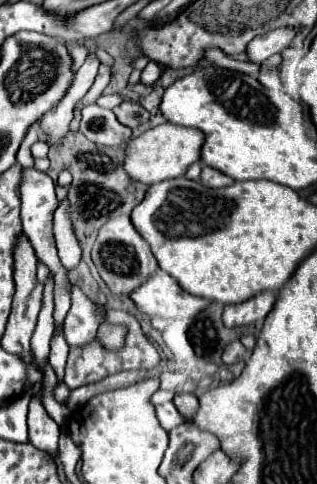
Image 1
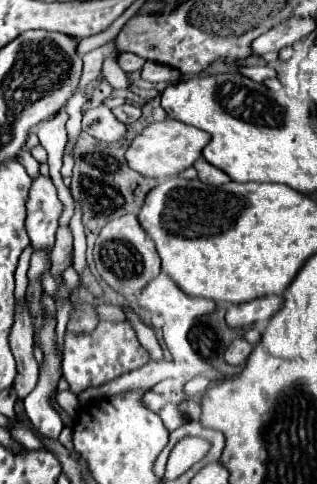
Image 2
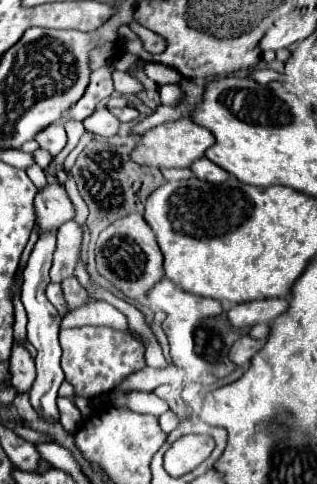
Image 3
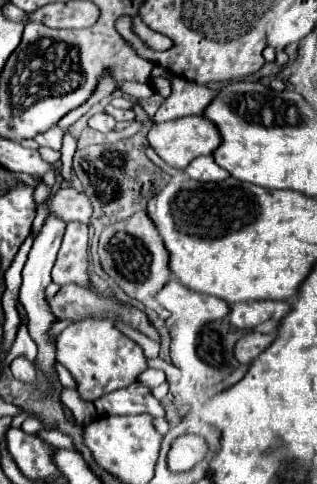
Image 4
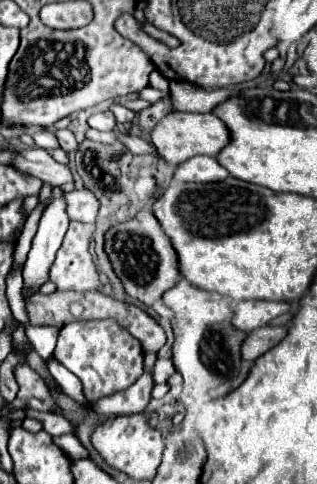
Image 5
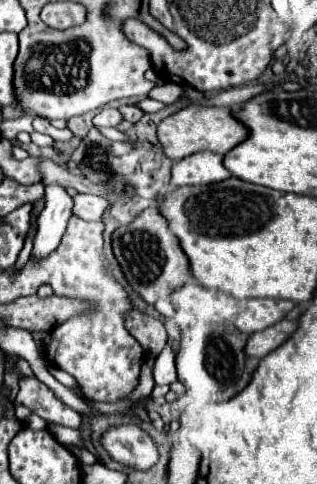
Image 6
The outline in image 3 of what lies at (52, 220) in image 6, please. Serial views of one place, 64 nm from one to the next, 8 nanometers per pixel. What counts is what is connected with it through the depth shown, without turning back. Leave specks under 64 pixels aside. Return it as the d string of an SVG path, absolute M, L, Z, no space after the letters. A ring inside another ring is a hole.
M50 230L50 232L42 232L38 242L34 244L32 252L30 252L30 258L26 262L26 268L22 272L24 276L24 284L22 284L22 304L28 312L28 340L32 342L34 348L38 348L38 356L34 358L36 362L36 380L34 380L34 386L32 386L32 392L30 392L30 402L36 410L40 410L42 416L50 418L50 420L58 420L60 412L56 408L56 396L58 396L58 388L60 384L64 382L64 372L60 368L60 356L62 356L62 350L60 350L60 344L58 344L58 332L60 332L60 314L58 310L48 302L44 290L50 282L50 266L52 266L52 254L56 250L56 230Z

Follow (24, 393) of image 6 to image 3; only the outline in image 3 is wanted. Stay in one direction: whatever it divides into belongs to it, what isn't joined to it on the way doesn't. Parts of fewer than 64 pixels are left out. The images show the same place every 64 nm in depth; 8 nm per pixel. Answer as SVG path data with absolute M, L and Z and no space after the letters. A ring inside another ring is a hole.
M22 346L12 348L10 372L12 372L12 384L18 392L26 392L32 388L32 382L36 378L36 366L32 356L26 352L26 348Z

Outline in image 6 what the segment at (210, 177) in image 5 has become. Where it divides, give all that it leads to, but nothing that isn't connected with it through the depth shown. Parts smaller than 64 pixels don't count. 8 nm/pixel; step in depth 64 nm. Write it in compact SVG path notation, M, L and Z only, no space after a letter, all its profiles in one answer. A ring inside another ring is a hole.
M196 152L192 156L174 162L170 186L206 186L216 184L232 174L224 168L224 156L216 152Z

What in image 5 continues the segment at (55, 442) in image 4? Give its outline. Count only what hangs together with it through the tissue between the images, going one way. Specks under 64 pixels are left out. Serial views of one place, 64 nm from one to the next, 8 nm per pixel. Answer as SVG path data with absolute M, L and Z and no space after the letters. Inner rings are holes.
M56 436L54 440L70 458L88 458L88 450L80 444L76 436Z

